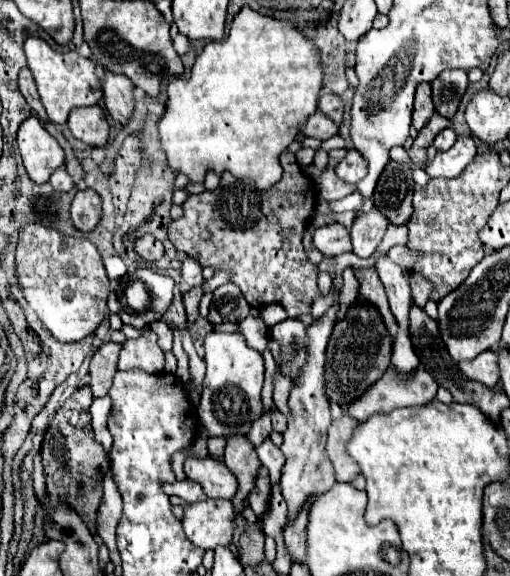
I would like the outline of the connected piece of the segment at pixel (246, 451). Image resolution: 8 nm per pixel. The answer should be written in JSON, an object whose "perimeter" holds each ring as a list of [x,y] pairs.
{"perimeter":[[[244,434],[226,436],[224,458],[224,463],[236,474],[236,478],[240,482],[238,494],[234,496],[232,502],[234,502],[236,514],[242,516],[244,502],[246,502],[246,498],[248,498],[252,486],[254,486],[260,462],[258,462],[258,456],[256,456],[256,450],[254,450],[252,442]]]}

